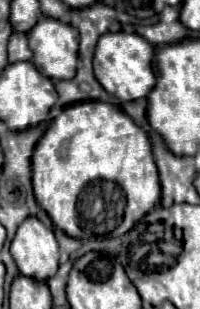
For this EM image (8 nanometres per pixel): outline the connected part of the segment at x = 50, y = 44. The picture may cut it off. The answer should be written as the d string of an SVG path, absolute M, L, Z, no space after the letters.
M42 16L38 24L28 32L30 50L34 54L32 64L42 72L42 76L50 80L72 80L76 76L76 64L78 64L78 30L70 24L64 24L60 20Z

